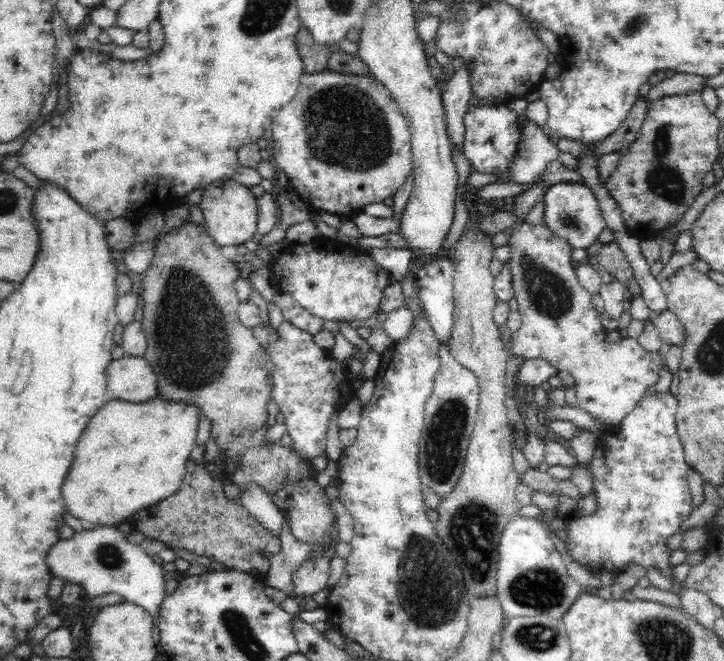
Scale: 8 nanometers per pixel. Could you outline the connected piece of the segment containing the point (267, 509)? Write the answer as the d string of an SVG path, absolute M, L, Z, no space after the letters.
M250 486L238 500L266 530L272 532L274 538L280 538L282 528L286 526L286 520L282 512L272 504L272 498L260 490L258 486Z

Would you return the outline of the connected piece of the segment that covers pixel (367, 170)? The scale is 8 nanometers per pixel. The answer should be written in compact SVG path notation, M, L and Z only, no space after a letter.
M320 72L320 74L304 74L302 82L298 86L298 94L294 96L294 100L286 106L282 106L282 110L278 112L278 116L272 122L272 130L268 134L274 140L274 152L270 156L274 156L274 162L278 164L280 170L286 172L288 180L290 180L290 190L296 192L308 206L310 210L318 210L318 212L328 212L340 218L354 218L358 214L364 212L366 206L370 204L380 204L384 202L388 196L394 196L402 184L406 184L408 176L412 174L412 148L410 148L410 128L408 128L408 120L404 118L398 102L394 100L394 96L390 94L390 90L380 84L374 78L356 78L356 76L338 76L332 72Z

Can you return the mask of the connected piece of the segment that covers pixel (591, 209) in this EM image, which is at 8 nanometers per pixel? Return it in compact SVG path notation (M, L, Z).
M560 182L546 188L544 194L544 226L560 240L564 240L572 250L596 250L598 236L606 230L606 220L602 216L600 204L594 192L586 184Z

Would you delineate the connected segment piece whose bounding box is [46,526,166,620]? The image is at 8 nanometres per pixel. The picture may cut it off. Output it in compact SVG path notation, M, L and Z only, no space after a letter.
M86 526L84 532L76 532L72 538L54 542L46 552L46 566L52 578L64 580L64 584L76 584L90 600L104 594L120 594L130 604L140 606L154 620L158 620L164 604L164 572L142 546L128 542L128 528L118 526Z

